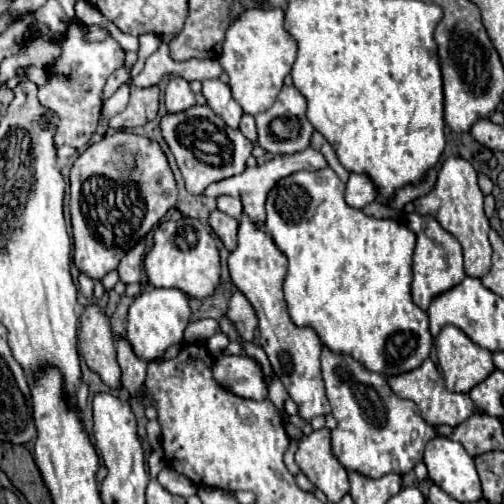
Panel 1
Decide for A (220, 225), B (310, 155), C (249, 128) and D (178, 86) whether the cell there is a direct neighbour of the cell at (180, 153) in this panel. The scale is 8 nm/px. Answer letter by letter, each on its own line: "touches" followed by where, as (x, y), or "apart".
A: apart
B: touches (224, 179)
C: touches (245, 137)
D: touches (182, 111)

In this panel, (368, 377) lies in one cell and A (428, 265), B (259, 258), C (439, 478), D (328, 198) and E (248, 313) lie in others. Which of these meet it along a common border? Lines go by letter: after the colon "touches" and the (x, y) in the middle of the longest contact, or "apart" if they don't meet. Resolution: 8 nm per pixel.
A: apart
B: touches (323, 381)
C: touches (425, 446)
D: touches (356, 361)
E: apart

